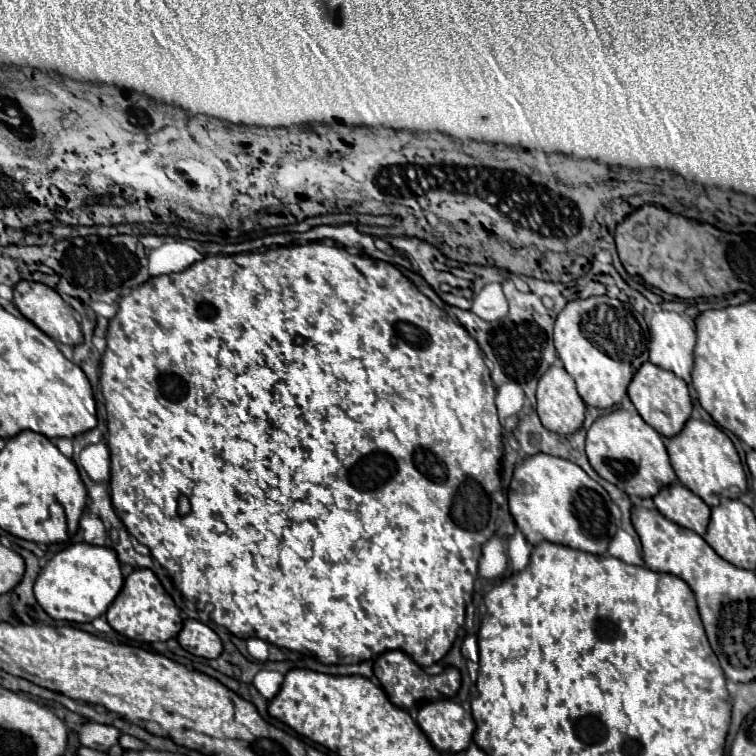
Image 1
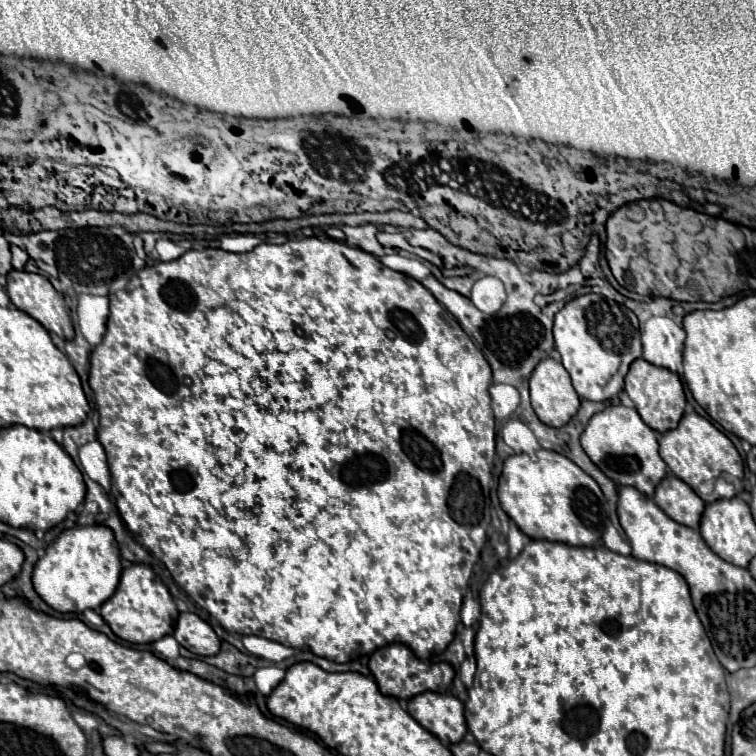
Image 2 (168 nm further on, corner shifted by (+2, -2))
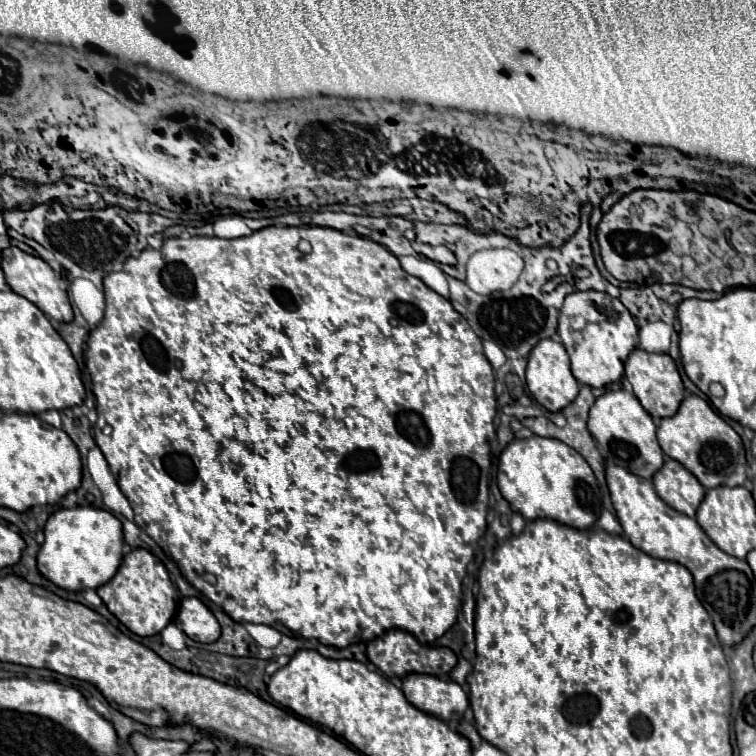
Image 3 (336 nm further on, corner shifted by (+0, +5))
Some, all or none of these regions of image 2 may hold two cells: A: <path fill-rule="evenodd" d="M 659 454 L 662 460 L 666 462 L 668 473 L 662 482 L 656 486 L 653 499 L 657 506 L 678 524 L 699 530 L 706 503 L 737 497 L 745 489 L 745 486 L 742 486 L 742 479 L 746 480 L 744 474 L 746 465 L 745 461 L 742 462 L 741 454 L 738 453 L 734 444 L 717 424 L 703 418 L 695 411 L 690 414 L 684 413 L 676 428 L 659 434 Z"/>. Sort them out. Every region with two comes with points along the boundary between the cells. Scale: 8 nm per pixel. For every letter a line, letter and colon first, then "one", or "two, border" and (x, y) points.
A: two, border (668, 472), (673, 472), (679, 477), (705, 503)

